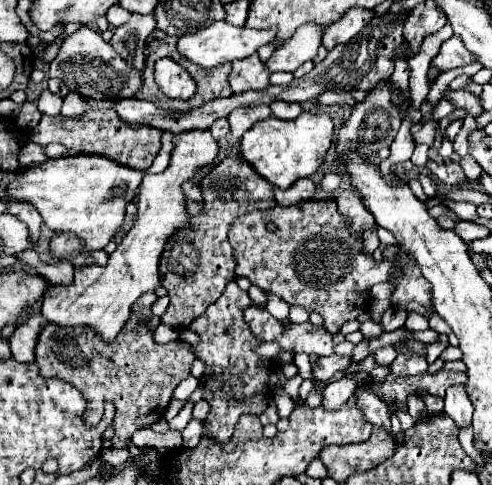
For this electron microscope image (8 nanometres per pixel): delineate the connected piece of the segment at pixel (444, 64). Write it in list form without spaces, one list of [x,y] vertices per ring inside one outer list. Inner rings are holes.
[[[453,35],[451,39],[447,39],[441,45],[441,51],[431,61],[431,65],[437,67],[439,71],[449,71],[449,69],[455,69],[455,67],[463,67],[467,63],[473,63],[473,61],[475,61],[475,55],[465,49],[463,41],[457,35]]]

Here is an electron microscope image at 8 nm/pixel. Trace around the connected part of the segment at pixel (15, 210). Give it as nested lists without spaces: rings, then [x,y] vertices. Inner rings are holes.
[[[11,201],[11,205],[7,205],[7,213],[19,217],[31,231],[31,239],[39,239],[39,231],[41,231],[41,225],[43,225],[43,219],[39,215],[39,211],[31,205],[31,203],[25,203],[25,201]]]

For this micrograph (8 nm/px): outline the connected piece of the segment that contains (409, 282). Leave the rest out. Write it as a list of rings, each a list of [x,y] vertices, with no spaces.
[[[409,267],[403,271],[403,275],[391,279],[391,283],[397,285],[391,303],[393,307],[405,309],[405,311],[415,311],[421,315],[427,315],[433,307],[431,303],[431,285],[423,275],[419,273],[419,267]]]

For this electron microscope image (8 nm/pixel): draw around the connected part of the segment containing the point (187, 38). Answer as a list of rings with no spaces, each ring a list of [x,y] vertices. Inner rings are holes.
[[[215,21],[205,29],[199,29],[193,35],[183,35],[179,39],[179,53],[183,53],[189,61],[201,65],[201,67],[217,67],[225,61],[235,61],[235,59],[245,59],[253,53],[257,53],[259,47],[273,43],[277,35],[277,27],[269,27],[269,29],[249,29],[249,27],[235,27],[227,21]]]

